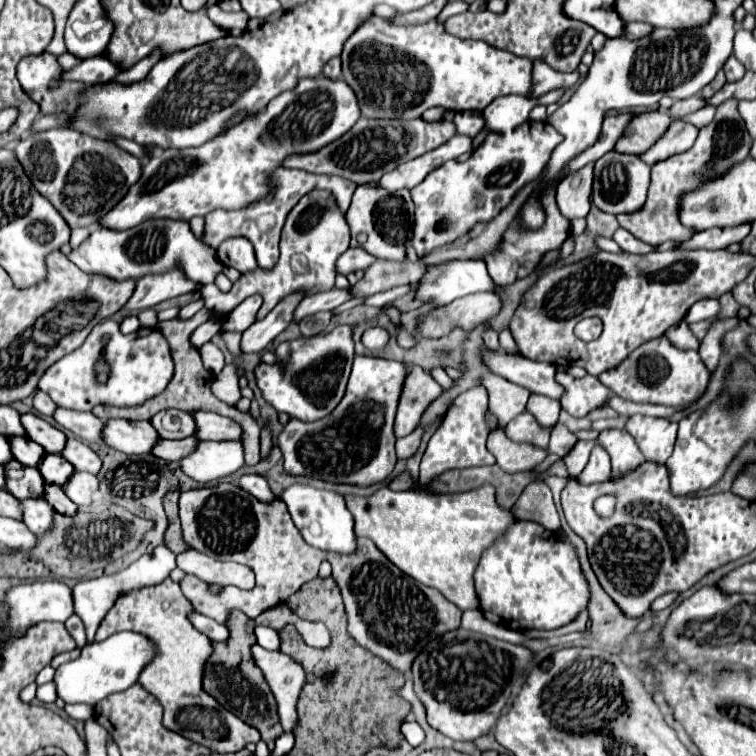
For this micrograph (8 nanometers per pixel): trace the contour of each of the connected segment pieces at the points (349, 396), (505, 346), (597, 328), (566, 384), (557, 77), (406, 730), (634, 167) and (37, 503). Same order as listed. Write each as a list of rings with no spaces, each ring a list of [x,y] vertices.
[[[355,356],[347,392],[341,404],[329,416],[315,422],[301,422],[297,418],[291,418],[289,424],[283,428],[283,432],[279,434],[277,444],[283,452],[285,472],[291,476],[311,476],[331,484],[351,484],[359,488],[385,482],[393,474],[393,468],[397,462],[393,420],[397,414],[397,404],[401,398],[401,388],[405,386],[407,374],[409,374],[409,366],[403,362],[393,362],[393,360],[375,358],[375,356]]]
[[[504,328],[499,334],[500,348],[507,353],[519,353],[516,342],[514,341],[509,329]]]
[[[585,318],[585,320],[581,320],[581,322],[575,326],[575,334],[577,334],[583,342],[595,340],[597,336],[601,336],[601,330],[603,330],[601,318]]]
[[[567,372],[557,374],[557,382],[565,388],[565,394],[561,398],[561,406],[571,416],[585,416],[593,408],[599,408],[605,404],[611,396],[609,388],[605,388],[597,378],[585,376],[585,378],[573,378]]]
[[[537,58],[533,62],[533,66],[535,66],[535,70],[533,70],[533,90],[535,92],[531,94],[533,98],[541,96],[541,94],[545,94],[545,92],[549,92],[553,88],[559,88],[559,86],[569,88],[569,86],[577,84],[579,78],[581,78],[581,74],[577,70],[575,72],[567,72],[567,74],[553,70],[543,58]]]
[[[405,722],[405,724],[401,726],[401,732],[403,732],[405,740],[407,740],[411,746],[419,746],[419,744],[423,742],[423,738],[425,738],[425,732],[421,730],[421,726],[419,726],[417,722]]]
[[[611,150],[595,162],[593,204],[609,214],[637,212],[637,208],[645,204],[645,196],[649,190],[649,176],[651,176],[651,166],[645,164],[637,154],[621,154],[617,150]]]
[[[37,498],[37,500],[21,500],[21,506],[23,506],[23,522],[33,534],[41,536],[53,528],[55,508],[51,504]]]

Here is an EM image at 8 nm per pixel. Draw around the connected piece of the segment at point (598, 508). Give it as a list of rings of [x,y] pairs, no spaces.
[[[601,496],[595,500],[595,512],[599,516],[613,516],[613,508],[615,508],[615,496]]]

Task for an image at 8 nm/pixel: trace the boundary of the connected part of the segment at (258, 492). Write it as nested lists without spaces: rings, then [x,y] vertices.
[[[249,474],[249,476],[243,476],[241,480],[239,480],[239,486],[243,488],[243,490],[247,490],[249,494],[253,494],[257,500],[261,500],[261,502],[273,502],[273,500],[277,500],[277,496],[271,492],[271,488],[269,488],[269,484],[267,484],[267,480],[263,478],[263,476],[257,476],[257,474]]]

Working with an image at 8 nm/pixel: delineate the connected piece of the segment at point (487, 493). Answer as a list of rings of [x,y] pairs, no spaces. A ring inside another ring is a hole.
[[[491,484],[443,496],[423,496],[381,488],[369,498],[347,496],[345,502],[355,518],[357,536],[373,540],[399,570],[451,598],[477,596],[473,574],[485,548],[493,546],[497,538],[513,526],[513,522],[519,522],[513,508],[505,508],[497,502]]]

